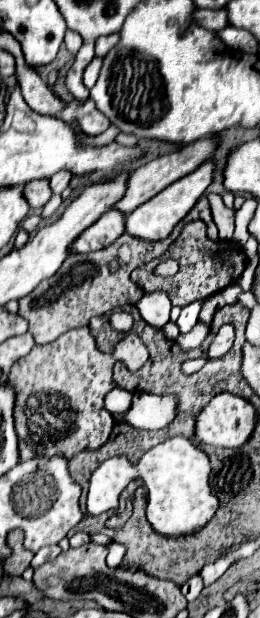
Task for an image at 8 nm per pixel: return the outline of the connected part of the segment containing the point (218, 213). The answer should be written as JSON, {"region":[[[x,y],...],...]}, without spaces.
{"region":[[[210,194],[208,200],[210,200],[214,222],[220,232],[220,240],[230,240],[234,234],[234,210],[226,208],[222,202],[222,196],[218,196],[218,194]]]}

